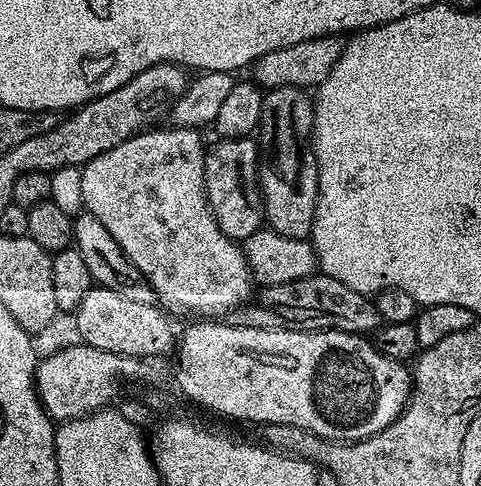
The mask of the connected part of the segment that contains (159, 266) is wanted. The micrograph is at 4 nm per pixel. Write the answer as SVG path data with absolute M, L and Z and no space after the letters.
M167 126L161 131L145 129L85 163L82 168L83 210L102 221L106 233L118 241L126 257L144 274L161 300L192 311L235 312L253 298L254 280L243 246L222 233L208 204L204 188L206 142L195 127Z

